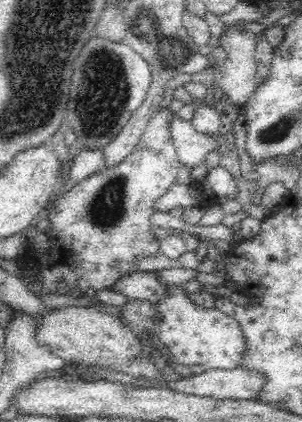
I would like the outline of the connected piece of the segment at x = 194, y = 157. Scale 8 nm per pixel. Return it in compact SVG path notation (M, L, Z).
M174 113L169 128L181 167L186 166L192 169L195 166L203 166L207 160L207 154L216 150L221 156L221 152L229 148L223 142L220 133L200 133L193 128L190 121L182 121Z

